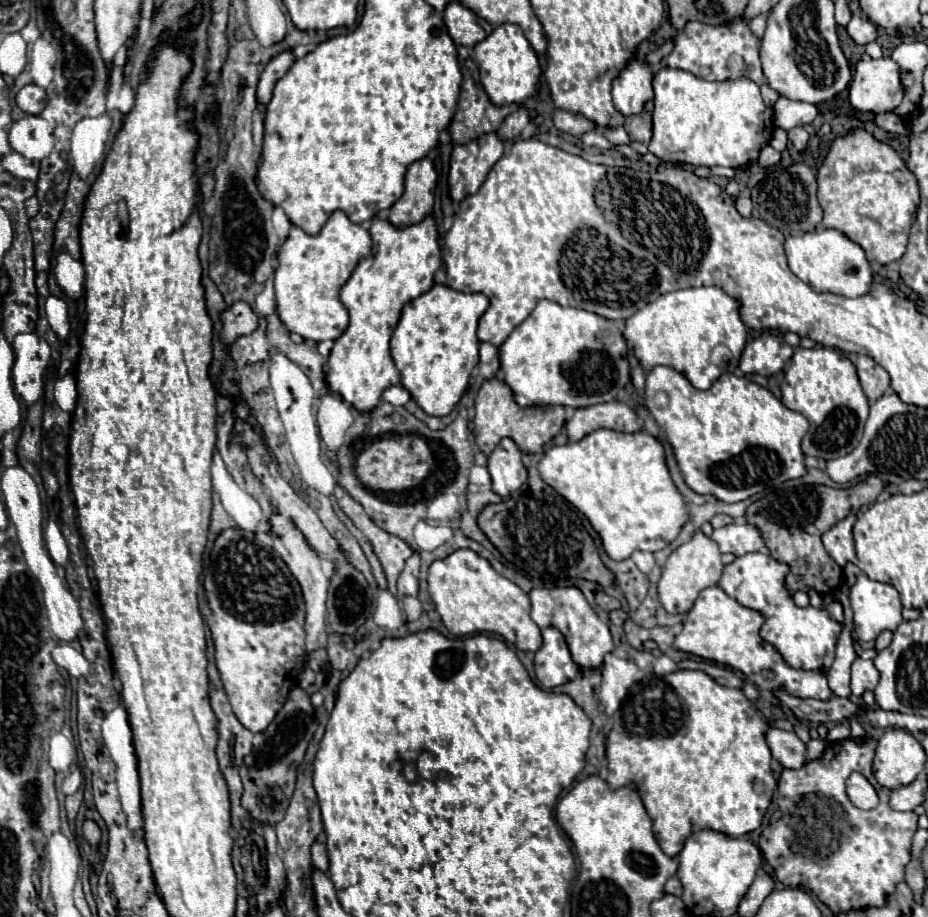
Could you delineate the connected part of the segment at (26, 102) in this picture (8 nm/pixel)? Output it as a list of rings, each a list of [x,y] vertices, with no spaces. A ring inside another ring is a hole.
[[[25,85],[15,99],[17,99],[17,105],[29,115],[39,115],[47,105],[45,89],[39,85]]]

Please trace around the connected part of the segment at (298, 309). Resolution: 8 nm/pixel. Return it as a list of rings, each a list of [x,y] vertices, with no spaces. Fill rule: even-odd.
[[[337,211],[329,217],[329,221],[323,225],[319,235],[307,235],[299,227],[291,227],[285,243],[281,245],[277,253],[279,267],[275,271],[275,297],[277,297],[277,315],[285,323],[285,327],[291,333],[301,335],[303,339],[311,341],[325,341],[325,339],[337,339],[349,325],[349,313],[339,301],[339,289],[345,285],[345,281],[351,277],[357,263],[371,255],[371,235],[367,229],[363,229],[357,223],[351,223],[343,211]]]

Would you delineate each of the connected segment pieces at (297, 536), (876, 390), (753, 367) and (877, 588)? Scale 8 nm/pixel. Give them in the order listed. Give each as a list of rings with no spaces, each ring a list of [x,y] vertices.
[[[273,509],[271,519],[269,519],[269,537],[273,539],[273,545],[277,549],[277,553],[281,555],[281,559],[289,565],[291,573],[295,575],[295,579],[299,581],[301,589],[303,589],[303,597],[305,597],[305,605],[307,605],[307,619],[305,619],[305,631],[307,631],[307,651],[315,651],[321,647],[327,647],[327,625],[325,625],[325,599],[327,599],[327,587],[329,587],[329,575],[323,567],[323,559],[315,553],[315,549],[307,543],[307,539],[303,537],[303,533],[279,511]]]
[[[857,355],[855,367],[857,367],[861,387],[871,403],[889,391],[889,373],[881,365],[877,365],[871,357]]]
[[[763,333],[761,337],[747,343],[739,367],[743,373],[759,373],[759,375],[773,375],[781,371],[791,359],[793,347],[783,341],[783,337],[775,333]]]
[[[859,573],[855,585],[849,589],[849,603],[859,641],[875,641],[883,629],[895,631],[903,621],[903,605],[897,589],[887,583],[873,581],[865,573]]]

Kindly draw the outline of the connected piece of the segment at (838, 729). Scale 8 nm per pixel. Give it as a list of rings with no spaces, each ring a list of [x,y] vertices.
[[[837,723],[837,725],[833,725],[833,727],[829,729],[829,741],[843,741],[843,739],[847,739],[849,735],[851,735],[849,727],[847,727],[847,725],[841,725],[841,723]]]

